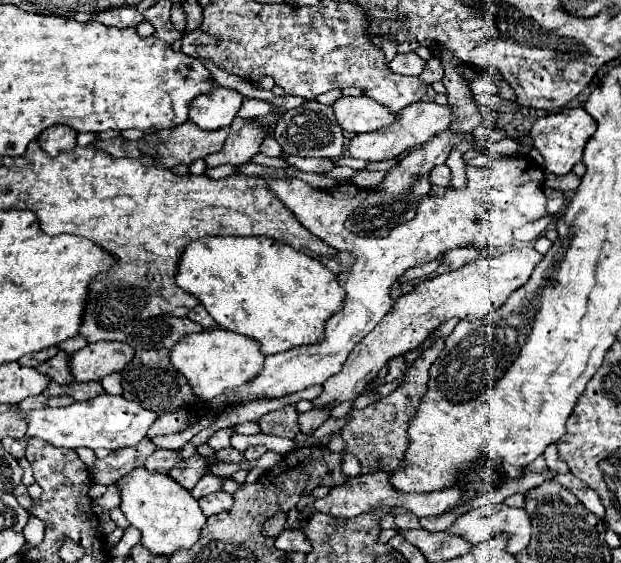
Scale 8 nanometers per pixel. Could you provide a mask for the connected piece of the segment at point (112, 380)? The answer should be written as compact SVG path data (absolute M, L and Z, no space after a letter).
M119 373L105 376L101 382L103 382L103 388L105 388L107 394L121 394L123 392L123 388L121 388L121 375Z

